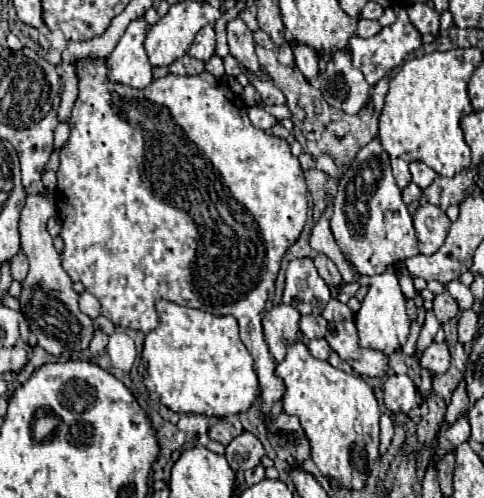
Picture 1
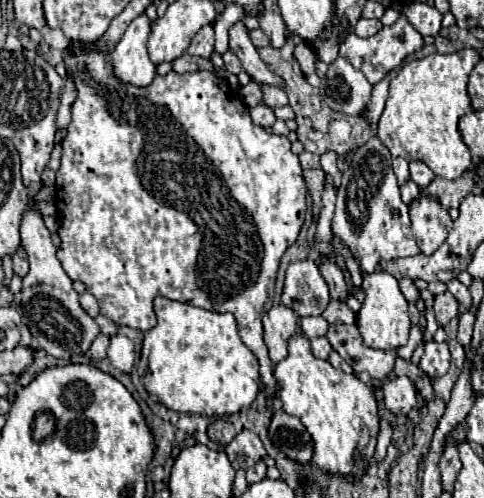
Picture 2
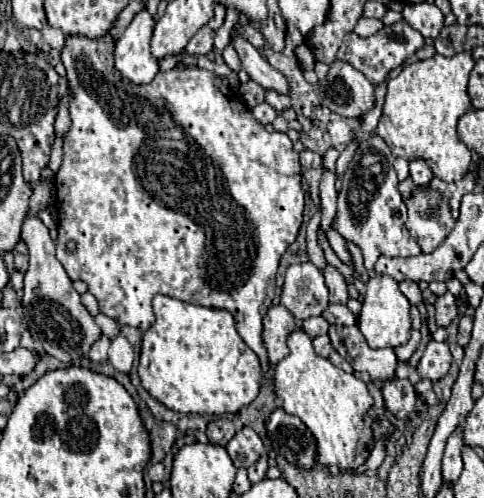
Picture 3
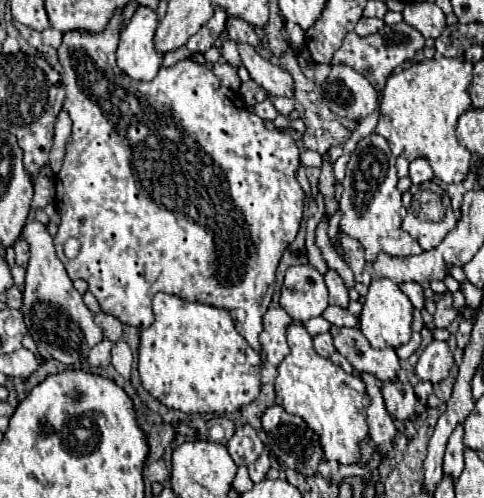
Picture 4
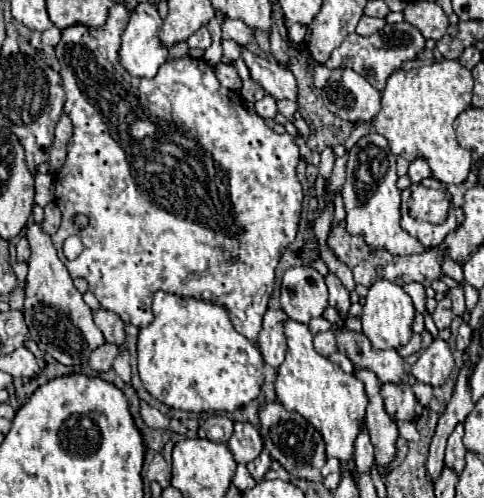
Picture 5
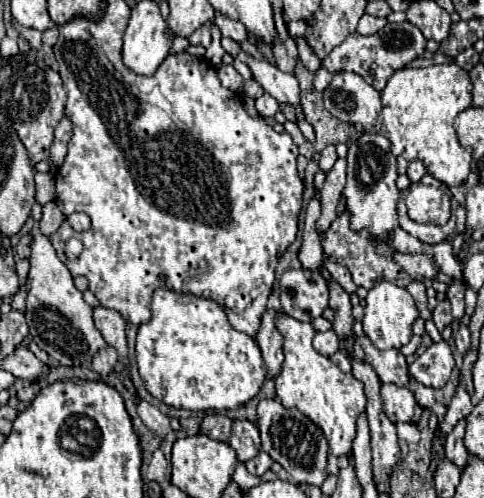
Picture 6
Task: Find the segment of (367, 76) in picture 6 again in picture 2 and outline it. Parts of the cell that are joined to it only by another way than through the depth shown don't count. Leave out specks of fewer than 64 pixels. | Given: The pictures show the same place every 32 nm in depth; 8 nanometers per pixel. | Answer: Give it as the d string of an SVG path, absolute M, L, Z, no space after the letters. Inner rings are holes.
M400 12L400 18L396 20L396 24L384 26L378 34L374 34L370 38L358 38L354 32L348 34L346 40L344 40L344 44L340 46L340 56L346 56L356 70L362 70L364 76L366 76L366 80L374 86L390 70L398 68L408 54L412 54L418 48L422 48L422 44L424 42L422 42L420 32L416 32L416 28L412 28L412 24L408 24L408 18L404 16L404 12Z

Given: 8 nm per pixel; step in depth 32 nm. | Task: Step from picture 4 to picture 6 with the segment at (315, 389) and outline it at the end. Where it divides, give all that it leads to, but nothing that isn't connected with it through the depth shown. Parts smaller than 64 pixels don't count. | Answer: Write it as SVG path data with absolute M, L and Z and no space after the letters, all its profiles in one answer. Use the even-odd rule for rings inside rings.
M282 314L276 322L284 336L284 364L276 376L276 396L284 408L298 408L308 416L326 436L332 456L350 456L356 438L356 420L366 410L364 384L352 374L344 374L326 356L318 354L312 346L314 328L308 322L298 322Z

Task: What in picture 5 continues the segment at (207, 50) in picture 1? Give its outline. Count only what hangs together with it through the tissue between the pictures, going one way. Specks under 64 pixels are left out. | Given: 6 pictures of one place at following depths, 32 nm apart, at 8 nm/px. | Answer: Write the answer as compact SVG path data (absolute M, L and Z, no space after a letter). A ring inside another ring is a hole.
M202 26L196 34L192 34L188 38L188 48L202 48L202 50L206 50L206 48L210 48L210 44L212 44L212 38L210 38L210 32L208 32L206 26Z

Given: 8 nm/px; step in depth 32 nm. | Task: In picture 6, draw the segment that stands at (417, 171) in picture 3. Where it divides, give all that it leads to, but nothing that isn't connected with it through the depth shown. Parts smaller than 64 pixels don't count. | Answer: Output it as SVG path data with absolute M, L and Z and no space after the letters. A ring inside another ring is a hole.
M414 160L414 162L410 162L406 174L408 174L408 178L412 182L420 182L420 178L424 178L428 174L428 170L426 170L426 166L424 166L422 160Z

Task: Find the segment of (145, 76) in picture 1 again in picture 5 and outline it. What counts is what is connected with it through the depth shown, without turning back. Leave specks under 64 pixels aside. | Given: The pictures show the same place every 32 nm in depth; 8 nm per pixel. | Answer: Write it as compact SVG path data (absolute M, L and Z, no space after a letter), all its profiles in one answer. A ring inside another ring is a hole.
M138 4L130 16L130 22L122 34L120 46L120 64L134 78L152 78L156 76L160 64L166 62L168 48L158 40L158 30L162 18L158 16L156 6Z

